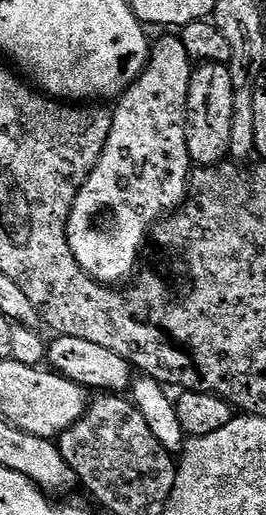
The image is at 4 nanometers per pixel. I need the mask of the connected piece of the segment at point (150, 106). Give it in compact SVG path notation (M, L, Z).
M168 35L172 36L164 36L157 44L155 41L155 43L151 45L148 54L148 65L144 67L142 74L136 81L115 101L116 108L114 107L114 111L112 112L112 129L104 143L100 160L94 166L92 173L88 176L88 181L86 181L81 188L76 190L74 206L70 210L70 218L68 219L68 241L70 242L70 250L74 254L78 266L82 266L84 273L88 276L93 276L99 284L120 286L127 281L124 279L135 270L136 259L139 258L140 251L144 248L144 240L146 244L154 225L161 218L175 212L176 209L184 203L184 197L188 194L190 169L193 167L192 159L188 156L188 95L190 94L190 82L192 81L192 73L194 71L194 61L190 58L190 54L186 54L186 46L180 41L179 35Z

